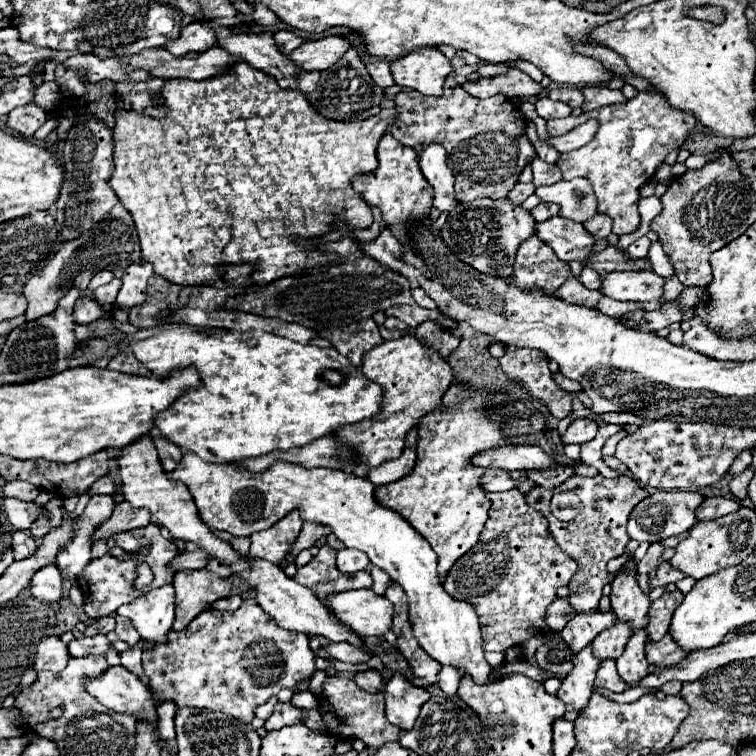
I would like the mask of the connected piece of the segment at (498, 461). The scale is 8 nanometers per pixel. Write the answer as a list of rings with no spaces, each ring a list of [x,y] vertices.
[[[509,444],[479,452],[473,458],[475,466],[483,468],[503,468],[503,470],[535,470],[535,468],[553,468],[557,464],[551,454],[535,444]]]

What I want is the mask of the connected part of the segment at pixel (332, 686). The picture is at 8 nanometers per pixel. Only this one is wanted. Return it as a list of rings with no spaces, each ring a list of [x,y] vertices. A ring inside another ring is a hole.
[[[331,676],[323,684],[323,692],[319,694],[319,712],[331,734],[339,734],[341,738],[361,738],[369,748],[381,748],[385,742],[397,742],[401,728],[389,724],[385,718],[384,696],[382,692],[369,694],[361,690],[355,680],[347,676]]]

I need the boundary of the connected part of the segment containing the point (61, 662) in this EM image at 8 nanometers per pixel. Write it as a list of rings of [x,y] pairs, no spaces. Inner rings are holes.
[[[45,636],[39,644],[33,670],[35,672],[43,672],[43,670],[61,672],[65,668],[67,660],[69,660],[67,646],[57,636]]]

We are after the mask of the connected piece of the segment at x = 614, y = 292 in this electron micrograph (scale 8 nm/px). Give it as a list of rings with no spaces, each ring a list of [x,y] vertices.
[[[609,272],[601,280],[601,292],[615,300],[649,302],[663,296],[663,284],[655,272]]]

